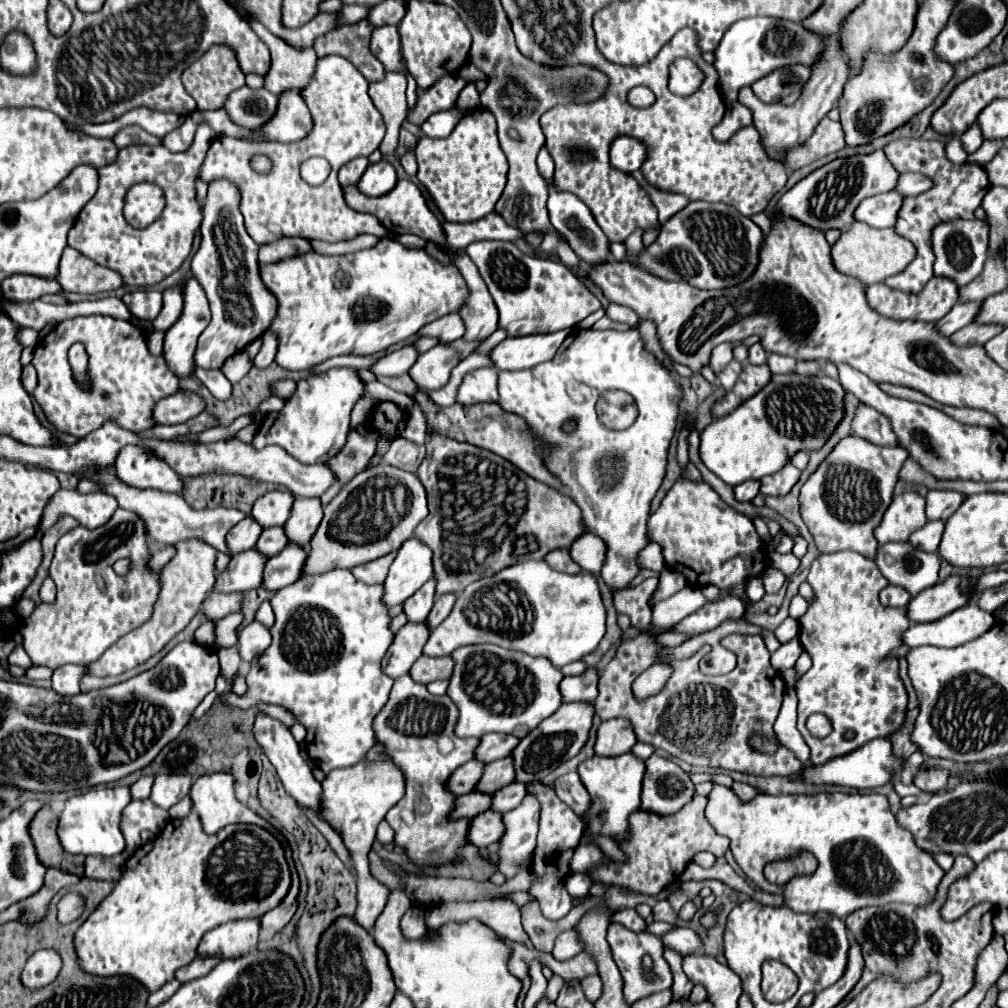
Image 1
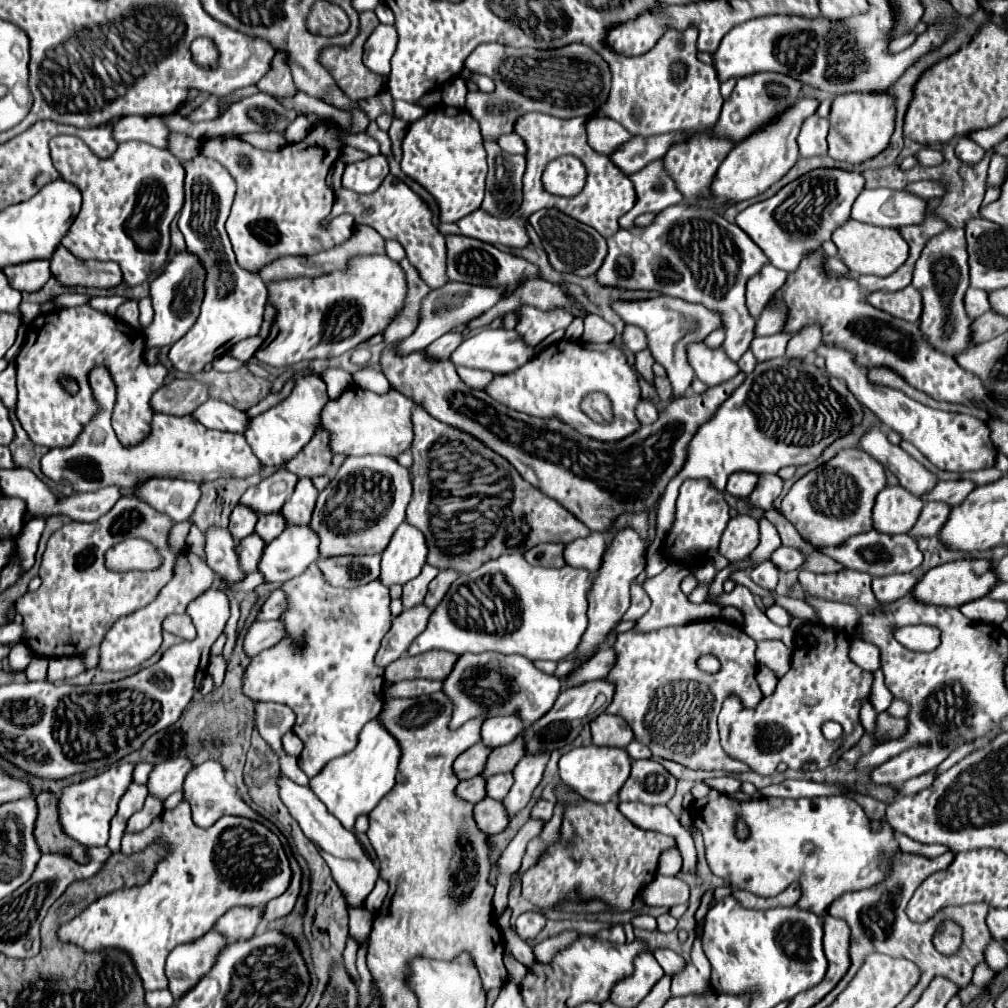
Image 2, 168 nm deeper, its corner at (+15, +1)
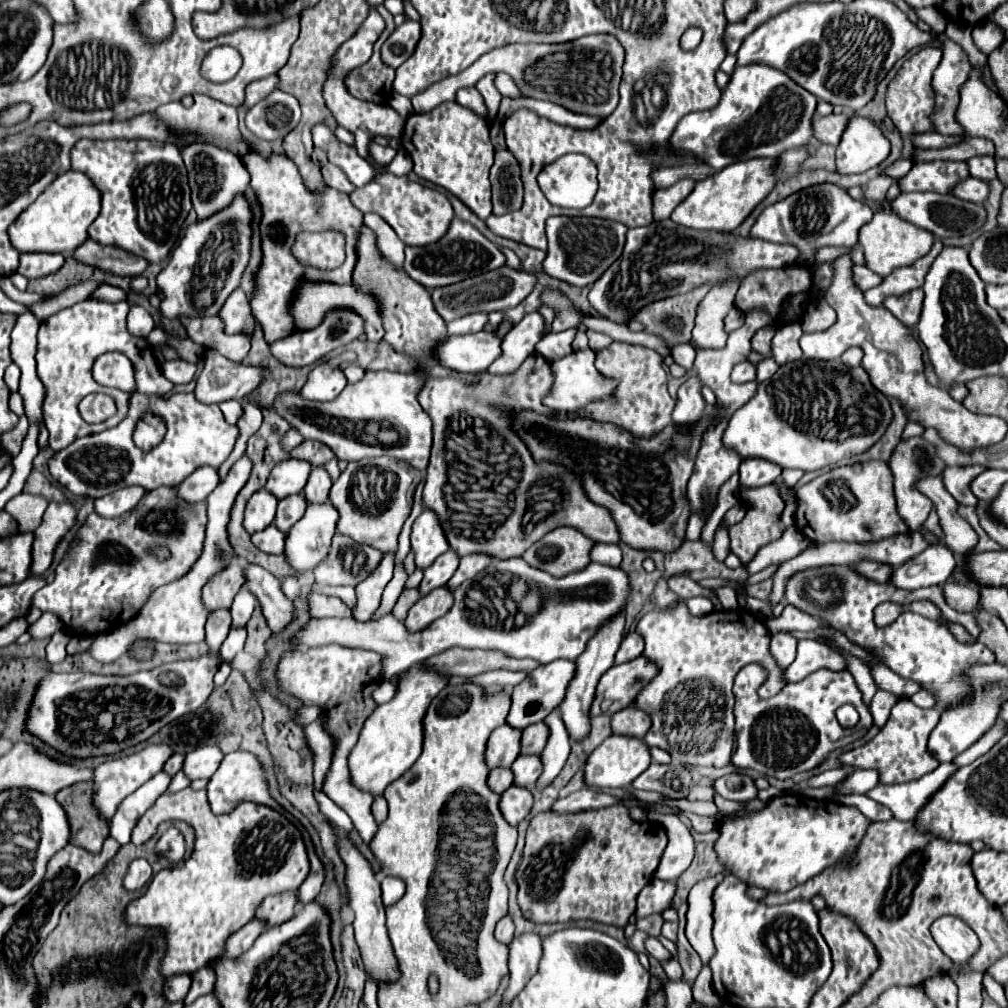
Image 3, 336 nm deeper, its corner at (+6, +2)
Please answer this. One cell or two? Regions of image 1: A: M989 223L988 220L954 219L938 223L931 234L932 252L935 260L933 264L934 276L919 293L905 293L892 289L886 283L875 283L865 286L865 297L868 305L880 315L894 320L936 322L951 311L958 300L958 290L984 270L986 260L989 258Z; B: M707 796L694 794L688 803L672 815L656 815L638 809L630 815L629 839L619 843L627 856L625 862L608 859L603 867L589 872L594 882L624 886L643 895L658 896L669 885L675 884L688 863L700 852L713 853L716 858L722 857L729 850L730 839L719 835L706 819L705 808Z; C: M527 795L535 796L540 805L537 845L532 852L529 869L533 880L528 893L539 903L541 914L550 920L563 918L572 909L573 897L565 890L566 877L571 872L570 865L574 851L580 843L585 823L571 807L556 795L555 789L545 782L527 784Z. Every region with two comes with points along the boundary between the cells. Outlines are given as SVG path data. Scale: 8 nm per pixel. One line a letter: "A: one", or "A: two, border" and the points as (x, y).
A: two, border (934, 276), (949, 277), (958, 288)
B: one
C: one

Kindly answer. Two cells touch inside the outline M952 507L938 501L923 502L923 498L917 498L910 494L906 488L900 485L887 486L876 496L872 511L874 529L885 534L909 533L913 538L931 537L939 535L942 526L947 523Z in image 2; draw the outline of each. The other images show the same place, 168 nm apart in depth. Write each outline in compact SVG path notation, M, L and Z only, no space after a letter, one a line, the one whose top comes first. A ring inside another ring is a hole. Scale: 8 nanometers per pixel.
M900 485L887 486L876 496L872 511L874 529L885 534L909 533L919 519L921 510L924 508L923 498L917 498L910 494L906 488Z
M938 501L924 503L919 519L909 534L913 538L931 537L939 535L942 526L947 523L952 507Z

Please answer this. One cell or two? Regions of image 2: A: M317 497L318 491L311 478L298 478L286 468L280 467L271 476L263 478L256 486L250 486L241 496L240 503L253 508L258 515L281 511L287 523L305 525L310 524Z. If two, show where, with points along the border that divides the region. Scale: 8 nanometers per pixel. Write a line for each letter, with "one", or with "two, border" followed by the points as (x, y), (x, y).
A: two, border (299, 478), (294, 485), (293, 492), (280, 510)

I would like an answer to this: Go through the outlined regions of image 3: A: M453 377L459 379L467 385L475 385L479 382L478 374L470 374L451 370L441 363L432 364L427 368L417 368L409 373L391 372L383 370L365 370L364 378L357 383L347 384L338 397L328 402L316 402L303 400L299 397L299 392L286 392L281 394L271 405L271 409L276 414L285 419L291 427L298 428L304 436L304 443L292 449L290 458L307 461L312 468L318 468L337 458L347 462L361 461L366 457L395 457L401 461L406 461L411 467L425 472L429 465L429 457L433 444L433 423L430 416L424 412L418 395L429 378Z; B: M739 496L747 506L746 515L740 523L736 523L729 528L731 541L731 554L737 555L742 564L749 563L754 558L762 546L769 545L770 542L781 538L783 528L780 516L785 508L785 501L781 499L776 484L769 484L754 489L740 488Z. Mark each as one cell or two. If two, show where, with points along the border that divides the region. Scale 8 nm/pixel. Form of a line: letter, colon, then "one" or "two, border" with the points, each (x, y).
A: two, border (305, 440), (313, 439), (322, 442), (335, 457)
B: one

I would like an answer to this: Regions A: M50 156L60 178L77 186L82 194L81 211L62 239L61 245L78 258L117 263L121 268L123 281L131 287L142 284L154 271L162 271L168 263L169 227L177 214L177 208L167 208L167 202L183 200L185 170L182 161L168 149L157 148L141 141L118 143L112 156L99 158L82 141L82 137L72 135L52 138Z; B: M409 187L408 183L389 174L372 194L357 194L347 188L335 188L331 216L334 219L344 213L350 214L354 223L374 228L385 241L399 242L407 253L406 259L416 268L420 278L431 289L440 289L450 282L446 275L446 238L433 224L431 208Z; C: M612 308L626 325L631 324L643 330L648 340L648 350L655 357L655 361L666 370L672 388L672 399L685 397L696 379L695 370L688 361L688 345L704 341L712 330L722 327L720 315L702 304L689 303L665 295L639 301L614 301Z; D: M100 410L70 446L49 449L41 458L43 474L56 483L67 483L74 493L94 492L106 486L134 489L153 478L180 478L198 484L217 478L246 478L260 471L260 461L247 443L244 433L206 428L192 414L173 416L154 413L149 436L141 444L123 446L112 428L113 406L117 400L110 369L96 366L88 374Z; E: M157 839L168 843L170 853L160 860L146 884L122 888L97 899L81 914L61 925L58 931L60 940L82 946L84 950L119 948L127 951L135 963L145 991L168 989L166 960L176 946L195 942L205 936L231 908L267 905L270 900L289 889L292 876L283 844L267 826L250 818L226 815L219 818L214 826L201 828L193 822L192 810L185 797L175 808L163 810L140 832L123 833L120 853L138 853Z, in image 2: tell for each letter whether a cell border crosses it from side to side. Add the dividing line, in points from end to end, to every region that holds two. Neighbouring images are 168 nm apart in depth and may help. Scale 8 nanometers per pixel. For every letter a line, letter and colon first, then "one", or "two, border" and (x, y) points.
A: one
B: one
C: one
D: one
E: one

